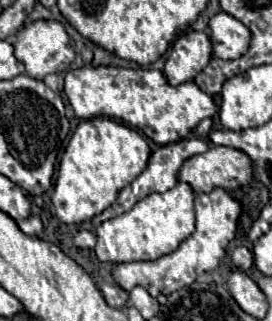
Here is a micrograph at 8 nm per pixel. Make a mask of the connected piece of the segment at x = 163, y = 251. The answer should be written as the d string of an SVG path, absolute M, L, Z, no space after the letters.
M180 181L166 193L152 193L138 201L128 213L122 213L96 227L96 257L104 263L152 261L172 253L194 231L194 193Z

